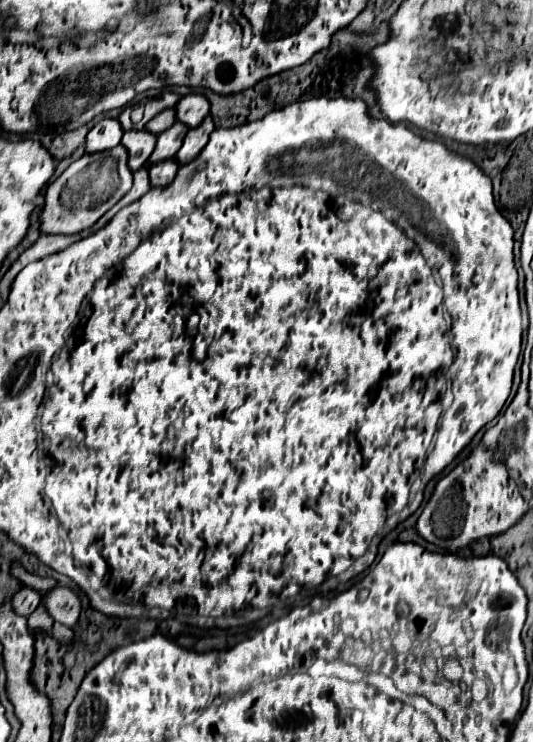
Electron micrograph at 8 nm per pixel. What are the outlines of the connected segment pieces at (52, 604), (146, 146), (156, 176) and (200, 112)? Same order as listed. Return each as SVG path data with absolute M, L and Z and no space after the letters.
M57 585L44 597L42 602L49 615L55 621L59 621L61 625L67 625L67 627L77 625L77 619L81 613L81 603L71 589Z
M133 129L131 133L123 135L121 143L129 153L129 169L131 171L143 169L143 165L147 163L149 155L155 149L155 141L157 141L157 137L153 133L147 133L145 129L143 131L135 131Z
M159 161L155 165L149 167L149 179L151 179L151 187L167 187L177 173L179 165L175 161Z
M187 95L175 105L177 121L187 127L199 127L201 121L209 115L209 101L203 95Z

